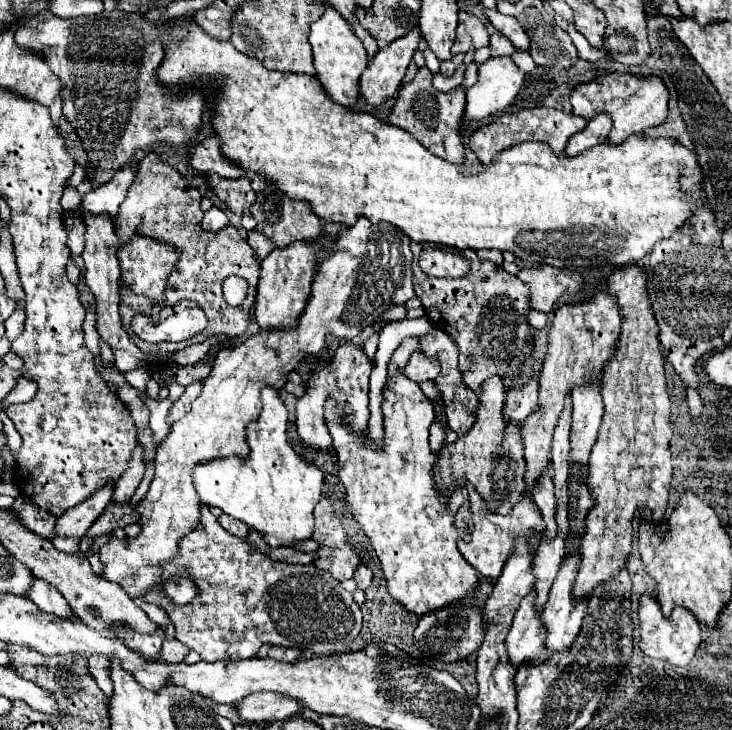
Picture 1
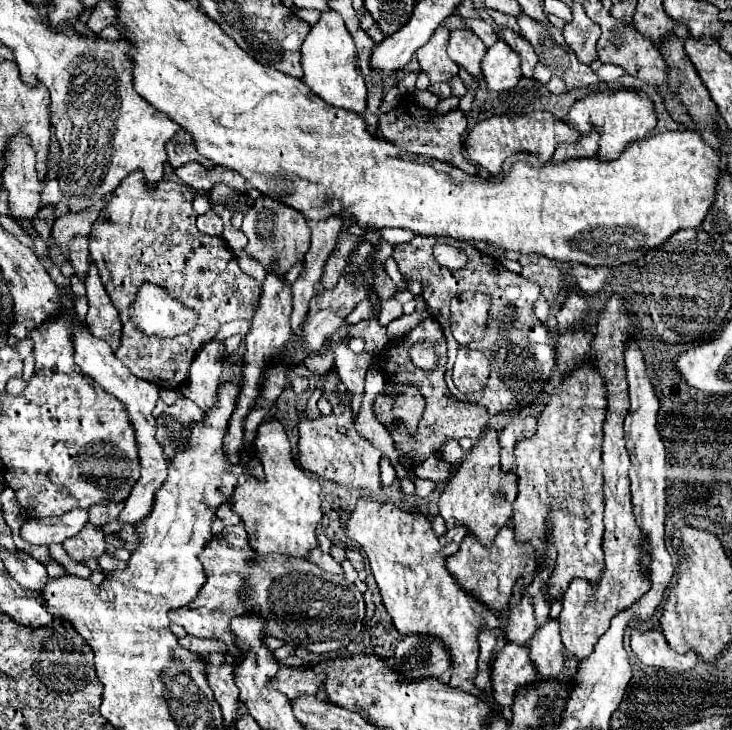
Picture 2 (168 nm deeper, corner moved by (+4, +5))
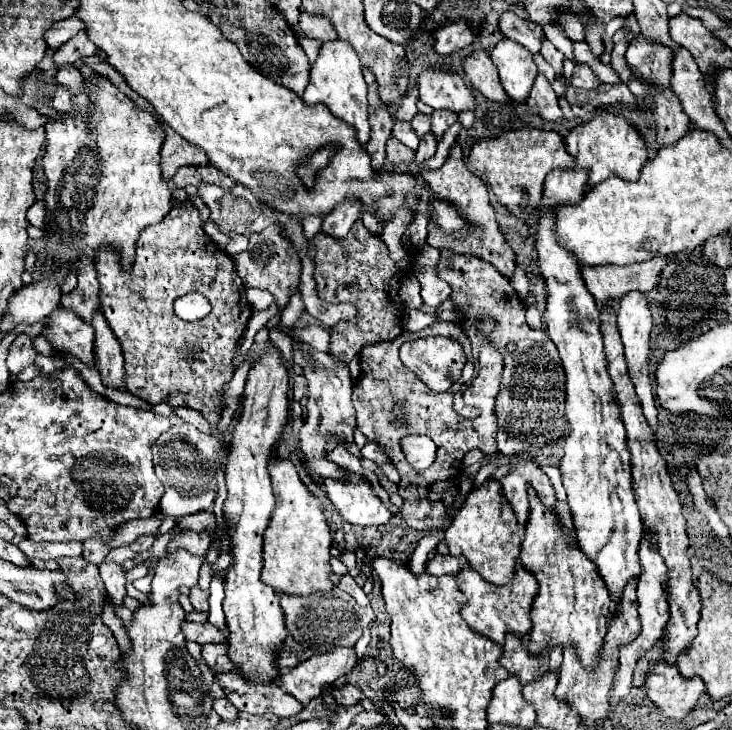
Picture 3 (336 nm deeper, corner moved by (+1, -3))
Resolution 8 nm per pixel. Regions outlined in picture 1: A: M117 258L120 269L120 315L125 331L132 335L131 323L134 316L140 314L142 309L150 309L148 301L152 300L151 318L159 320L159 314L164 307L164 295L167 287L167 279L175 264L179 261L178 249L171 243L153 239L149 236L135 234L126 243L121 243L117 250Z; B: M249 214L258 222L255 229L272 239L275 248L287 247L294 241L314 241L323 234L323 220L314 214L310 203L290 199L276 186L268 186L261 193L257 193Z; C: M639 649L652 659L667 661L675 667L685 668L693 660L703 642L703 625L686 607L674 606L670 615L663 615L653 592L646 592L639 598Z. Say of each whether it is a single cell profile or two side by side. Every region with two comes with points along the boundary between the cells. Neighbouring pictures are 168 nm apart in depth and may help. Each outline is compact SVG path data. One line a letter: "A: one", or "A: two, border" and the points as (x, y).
A: two, border (122, 287), (136, 294), (145, 295), (149, 299)
B: one
C: one

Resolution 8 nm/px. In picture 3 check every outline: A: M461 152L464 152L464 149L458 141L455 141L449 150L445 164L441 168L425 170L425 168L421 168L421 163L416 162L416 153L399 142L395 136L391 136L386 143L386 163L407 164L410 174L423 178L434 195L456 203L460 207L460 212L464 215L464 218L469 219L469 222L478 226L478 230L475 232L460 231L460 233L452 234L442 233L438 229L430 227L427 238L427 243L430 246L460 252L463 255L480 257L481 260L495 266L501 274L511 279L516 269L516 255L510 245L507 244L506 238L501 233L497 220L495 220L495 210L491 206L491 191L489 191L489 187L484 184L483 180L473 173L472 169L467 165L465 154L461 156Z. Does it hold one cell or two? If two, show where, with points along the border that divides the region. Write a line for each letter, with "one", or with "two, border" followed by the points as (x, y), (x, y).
A: one

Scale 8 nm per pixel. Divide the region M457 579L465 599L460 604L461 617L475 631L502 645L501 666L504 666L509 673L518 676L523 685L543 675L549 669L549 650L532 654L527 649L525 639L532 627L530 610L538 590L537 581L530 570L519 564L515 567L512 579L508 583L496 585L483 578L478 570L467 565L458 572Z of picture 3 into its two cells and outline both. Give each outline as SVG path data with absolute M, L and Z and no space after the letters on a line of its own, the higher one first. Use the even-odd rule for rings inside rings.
M470 565L465 566L457 574L458 585L465 601L460 604L461 617L469 623L475 631L487 638L494 640L498 645L504 645L507 633L513 632L525 638L531 630L530 610L533 605L534 595L537 595L538 584L535 576L525 566L515 567L512 579L502 585L492 584L478 570Z
M507 631L502 645L501 666L513 673L523 685L532 679L537 679L549 669L549 650L539 654L532 654L527 649L526 639Z

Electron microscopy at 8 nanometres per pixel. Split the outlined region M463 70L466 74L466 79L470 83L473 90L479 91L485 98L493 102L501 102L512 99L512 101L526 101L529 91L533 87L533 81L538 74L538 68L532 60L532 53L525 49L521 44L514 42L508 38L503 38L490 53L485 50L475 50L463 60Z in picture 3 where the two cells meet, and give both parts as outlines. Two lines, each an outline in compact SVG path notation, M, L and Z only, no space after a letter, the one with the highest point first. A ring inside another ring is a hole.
M503 38L491 50L490 58L498 70L501 86L508 99L526 101L538 74L530 50L514 40Z
M475 50L463 60L466 79L473 90L479 91L485 98L493 102L508 100L499 80L498 70L485 50Z

